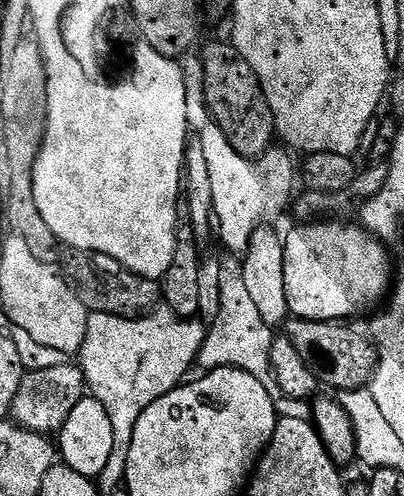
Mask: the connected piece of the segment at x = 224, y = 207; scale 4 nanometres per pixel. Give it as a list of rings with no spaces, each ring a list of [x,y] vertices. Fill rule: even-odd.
[[[187,53],[179,62],[183,69],[184,89],[187,92],[189,129],[192,134],[199,136],[199,142],[203,145],[203,155],[207,160],[207,169],[211,169],[213,214],[216,226],[219,228],[219,237],[221,235],[225,240],[227,250],[243,253],[249,248],[249,242],[257,232],[257,228],[268,220],[265,218],[272,211],[279,210],[285,202],[286,204],[290,202],[294,194],[293,159],[287,152],[277,151],[278,149],[267,150],[256,159],[248,159],[238,153],[231,145],[231,141],[227,141],[220,127],[212,122],[212,115],[206,104],[206,82],[200,56]],[[289,194],[291,194],[290,199]]]

